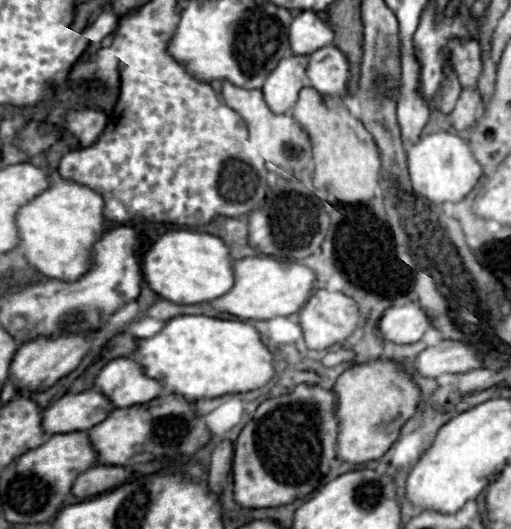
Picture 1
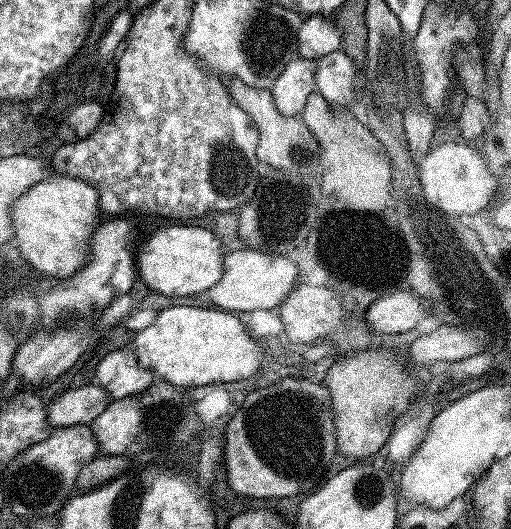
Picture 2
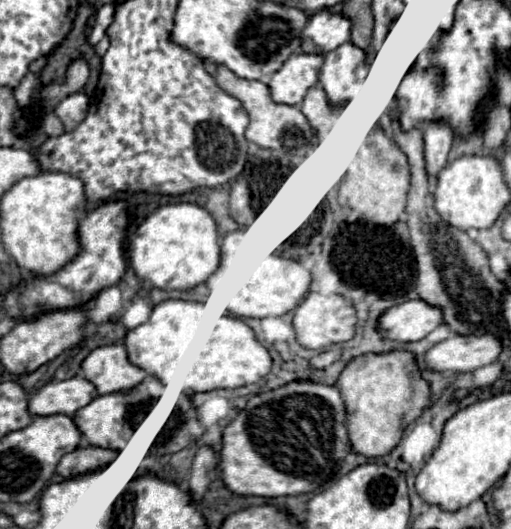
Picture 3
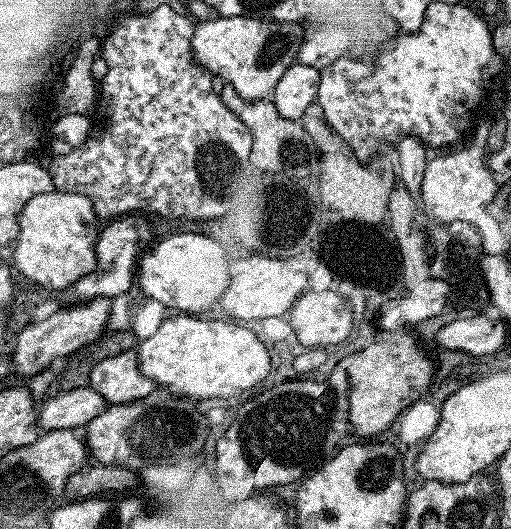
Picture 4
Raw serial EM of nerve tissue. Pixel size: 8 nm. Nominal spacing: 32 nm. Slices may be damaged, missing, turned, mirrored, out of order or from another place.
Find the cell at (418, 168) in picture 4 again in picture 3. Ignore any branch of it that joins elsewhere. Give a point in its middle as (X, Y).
(438, 139)

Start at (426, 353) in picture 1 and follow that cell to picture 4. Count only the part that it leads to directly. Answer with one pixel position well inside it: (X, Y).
(480, 337)

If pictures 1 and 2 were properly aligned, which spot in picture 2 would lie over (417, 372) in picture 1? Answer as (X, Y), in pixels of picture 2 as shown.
(409, 362)

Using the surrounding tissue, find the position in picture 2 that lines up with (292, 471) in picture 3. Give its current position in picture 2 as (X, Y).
(287, 471)

